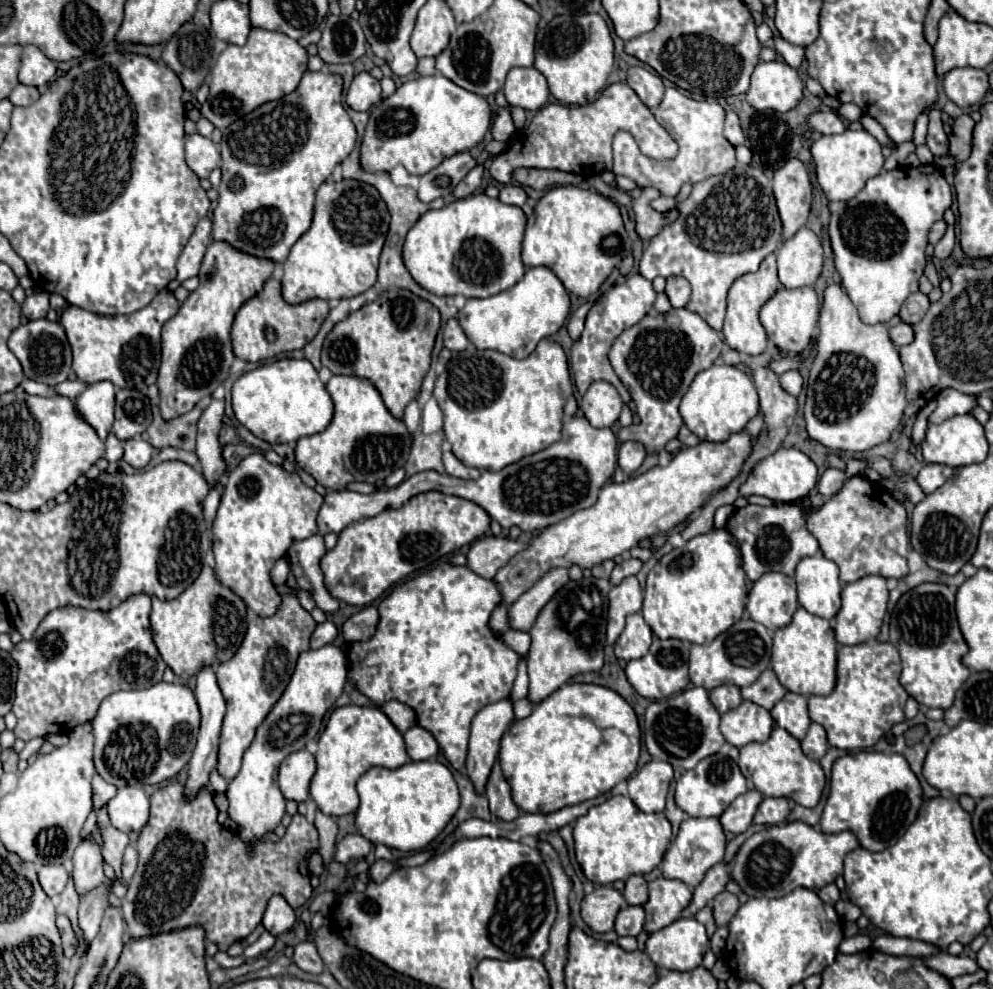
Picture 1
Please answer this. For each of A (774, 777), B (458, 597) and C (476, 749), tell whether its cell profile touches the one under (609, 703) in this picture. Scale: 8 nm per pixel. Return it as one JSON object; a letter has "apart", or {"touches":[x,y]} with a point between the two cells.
{"A":"apart","B":"apart","C":{"touches":[500,739]}}

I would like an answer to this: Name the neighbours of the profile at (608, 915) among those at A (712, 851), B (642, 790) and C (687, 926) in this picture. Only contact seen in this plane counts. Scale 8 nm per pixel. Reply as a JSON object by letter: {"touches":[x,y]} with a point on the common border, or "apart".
{"A":"apart","B":"apart","C":"apart"}

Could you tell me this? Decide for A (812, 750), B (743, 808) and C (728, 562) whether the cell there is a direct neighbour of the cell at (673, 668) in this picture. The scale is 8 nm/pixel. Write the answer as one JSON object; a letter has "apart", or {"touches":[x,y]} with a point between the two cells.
{"A":"apart","B":"apart","C":{"touches":[672,638]}}

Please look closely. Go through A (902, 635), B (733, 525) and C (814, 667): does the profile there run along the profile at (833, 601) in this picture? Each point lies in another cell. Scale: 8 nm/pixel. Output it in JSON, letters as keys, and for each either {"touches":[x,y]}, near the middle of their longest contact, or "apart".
{"A":"apart","B":{"touches":[801,559]},"C":{"touches":[814,614]}}

